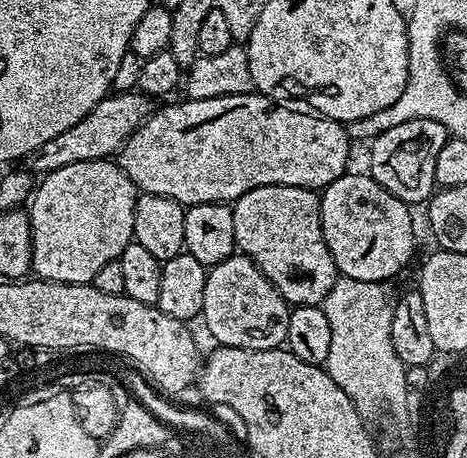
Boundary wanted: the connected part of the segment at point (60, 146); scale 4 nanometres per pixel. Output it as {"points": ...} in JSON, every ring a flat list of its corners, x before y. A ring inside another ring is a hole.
{"points":[[137,90,109,93,101,103,94,105,94,109,90,109,90,113,86,113,86,117,82,117,82,121,78,121,78,125,70,125,66,133,58,133,58,137,46,141,46,145,38,145,38,149,25,156,25,168,35,176,43,177,66,165,115,156,153,110,153,100]]}

